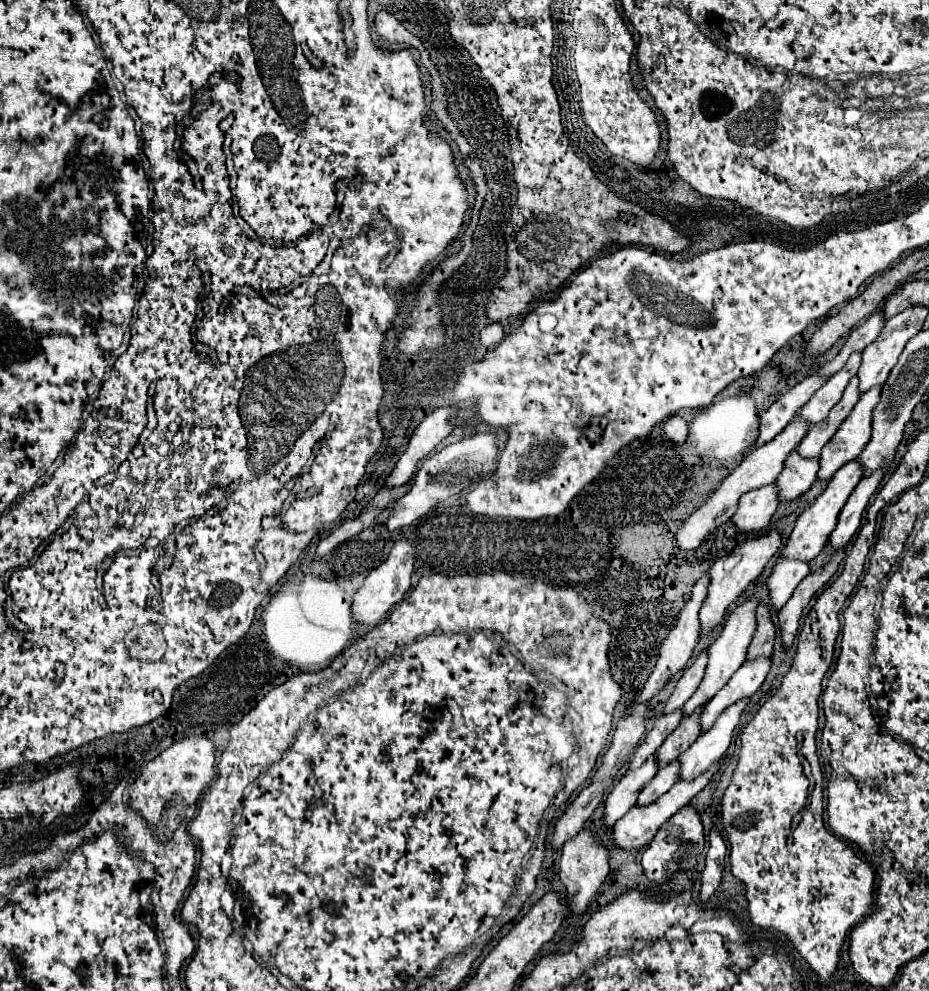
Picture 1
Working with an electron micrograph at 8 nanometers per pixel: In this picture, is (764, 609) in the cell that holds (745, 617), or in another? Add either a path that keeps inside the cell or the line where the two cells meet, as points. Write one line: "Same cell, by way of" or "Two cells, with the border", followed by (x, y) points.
Two cells, with the border (747, 659), (747, 650), (749, 649), (750, 643), (753, 641), (753, 636), (756, 634), (756, 611), (757, 608), (760, 606), (760, 603)

